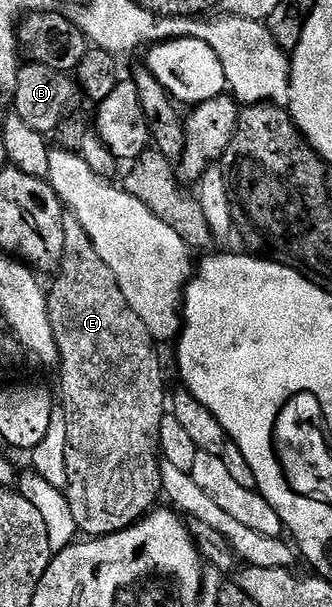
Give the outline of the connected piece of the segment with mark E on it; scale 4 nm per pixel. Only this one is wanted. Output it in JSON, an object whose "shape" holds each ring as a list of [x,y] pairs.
{"shape":[[[66,213],[63,220],[63,260],[56,271],[57,279],[53,287],[48,287],[49,295],[49,319],[51,320],[51,332],[57,345],[57,356],[59,359],[59,371],[61,370],[61,396],[59,392],[59,406],[63,411],[69,427],[67,428],[67,497],[71,504],[71,512],[75,516],[75,524],[78,531],[86,537],[101,537],[114,534],[120,530],[126,530],[135,522],[140,522],[146,514],[150,513],[158,505],[157,497],[162,497],[161,489],[161,445],[159,444],[159,424],[163,424],[167,413],[167,394],[165,398],[165,370],[161,367],[161,358],[157,355],[159,349],[151,333],[147,330],[143,321],[139,320],[138,313],[127,304],[115,275],[103,262],[102,257],[95,250],[90,236],[84,231],[82,224],[72,213]]]}

